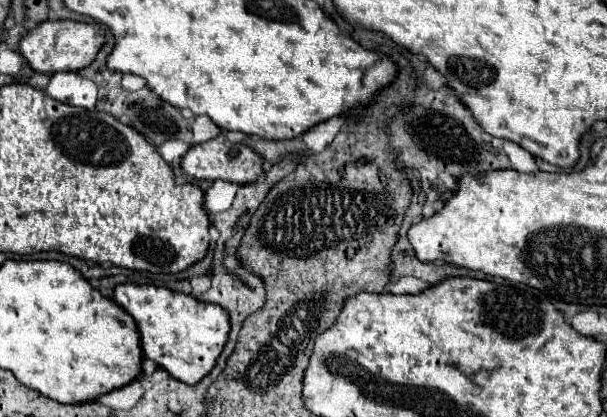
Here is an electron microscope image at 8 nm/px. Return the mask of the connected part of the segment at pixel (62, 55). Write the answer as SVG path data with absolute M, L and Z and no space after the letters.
M45 20L29 30L19 42L19 54L29 62L35 72L77 72L95 60L95 54L103 46L105 38L101 30L93 24L73 22L73 20Z

